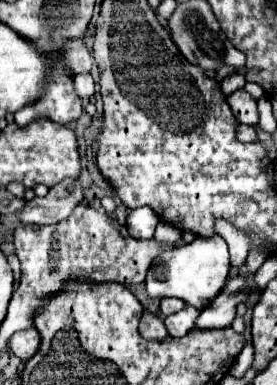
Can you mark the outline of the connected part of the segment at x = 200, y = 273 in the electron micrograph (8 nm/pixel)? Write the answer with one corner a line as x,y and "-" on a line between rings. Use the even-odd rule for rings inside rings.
221,236
213,238
195,238
191,244
175,248
169,254
161,254
155,258
153,266
147,272
145,288
151,298
165,298
175,296
181,298
185,304
195,308
205,308
213,302
219,290
225,286
229,274
229,252
227,244

